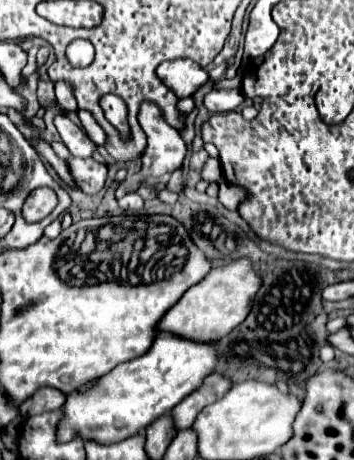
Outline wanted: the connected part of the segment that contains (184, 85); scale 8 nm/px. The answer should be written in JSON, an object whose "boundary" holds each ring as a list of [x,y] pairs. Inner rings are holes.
{"boundary":[[[191,60],[163,62],[157,68],[157,74],[159,74],[161,82],[167,84],[167,88],[173,90],[175,96],[179,96],[179,100],[191,96],[201,84],[205,84],[209,80],[209,74]]]}

